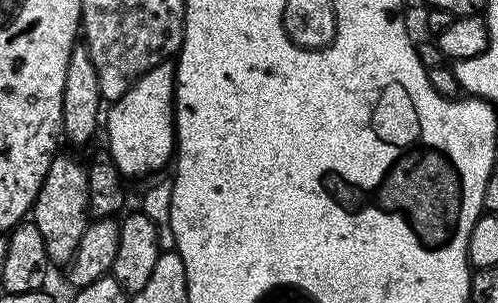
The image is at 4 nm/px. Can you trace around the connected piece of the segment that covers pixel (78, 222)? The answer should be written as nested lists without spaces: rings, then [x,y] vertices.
[[[60,152],[51,161],[49,171],[41,183],[41,191],[35,204],[31,207],[30,220],[34,221],[37,231],[41,231],[41,239],[45,243],[45,255],[52,266],[66,267],[71,264],[77,251],[77,243],[81,243],[81,235],[85,235],[85,227],[89,223],[89,183],[87,182],[87,166],[81,160]]]

